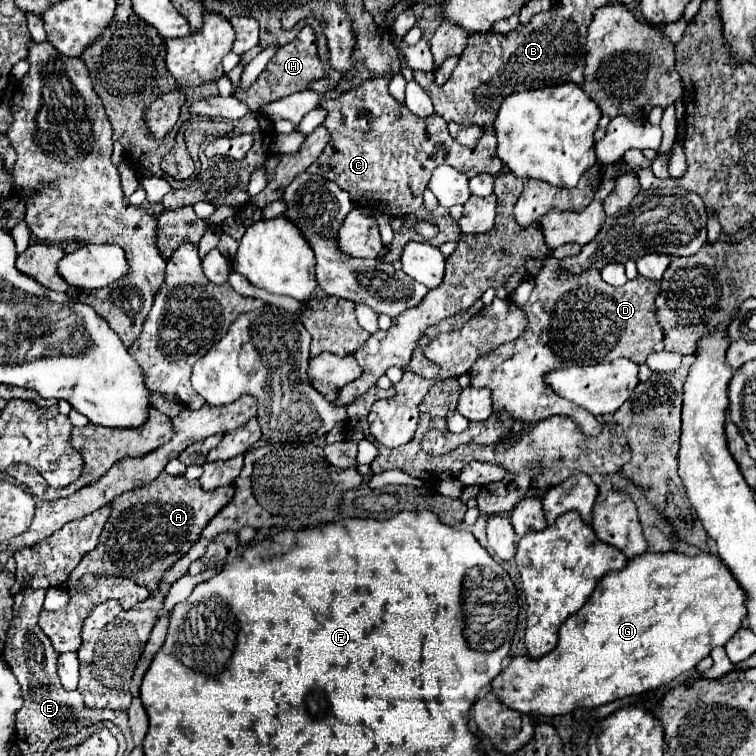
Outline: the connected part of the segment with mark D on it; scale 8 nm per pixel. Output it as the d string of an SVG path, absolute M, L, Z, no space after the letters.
M552 256L540 268L534 284L528 302L522 306L528 318L526 334L478 358L470 370L472 386L490 388L494 410L510 410L516 420L538 422L554 414L564 414L576 422L582 434L598 436L604 422L580 406L566 404L566 400L552 392L544 376L550 370L590 366L614 358L630 358L636 364L644 364L650 352L664 350L662 328L654 316L658 282L640 276L640 282L626 282L616 288L600 278L600 270L590 268L582 274L572 274L560 268Z

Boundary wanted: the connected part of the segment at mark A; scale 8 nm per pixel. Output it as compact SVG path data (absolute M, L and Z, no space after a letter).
M162 472L158 478L160 484L154 482L114 498L114 502L110 504L110 518L106 520L100 534L100 542L80 560L80 564L68 576L68 590L80 590L82 576L94 574L130 578L138 586L146 586L154 592L164 570L190 550L190 546L198 540L202 528L210 522L210 518L234 496L232 486L206 492L200 490L200 484L196 480L192 482L184 476L170 476Z

